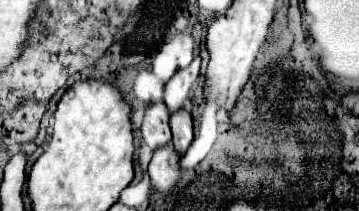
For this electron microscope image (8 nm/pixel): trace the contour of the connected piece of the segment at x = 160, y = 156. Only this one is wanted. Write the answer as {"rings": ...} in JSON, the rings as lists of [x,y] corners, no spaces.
{"rings":[[[163,145],[157,149],[149,161],[151,185],[157,191],[169,191],[179,181],[179,153],[173,145]]]}

